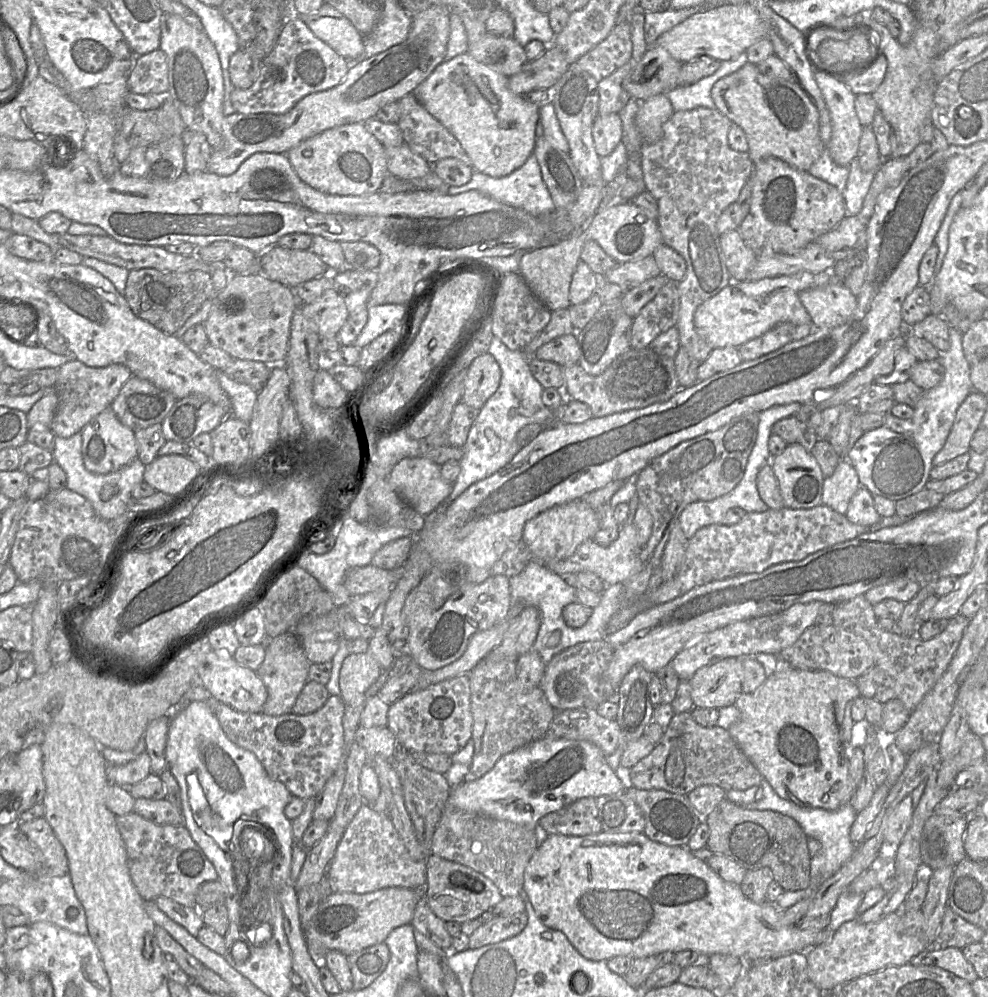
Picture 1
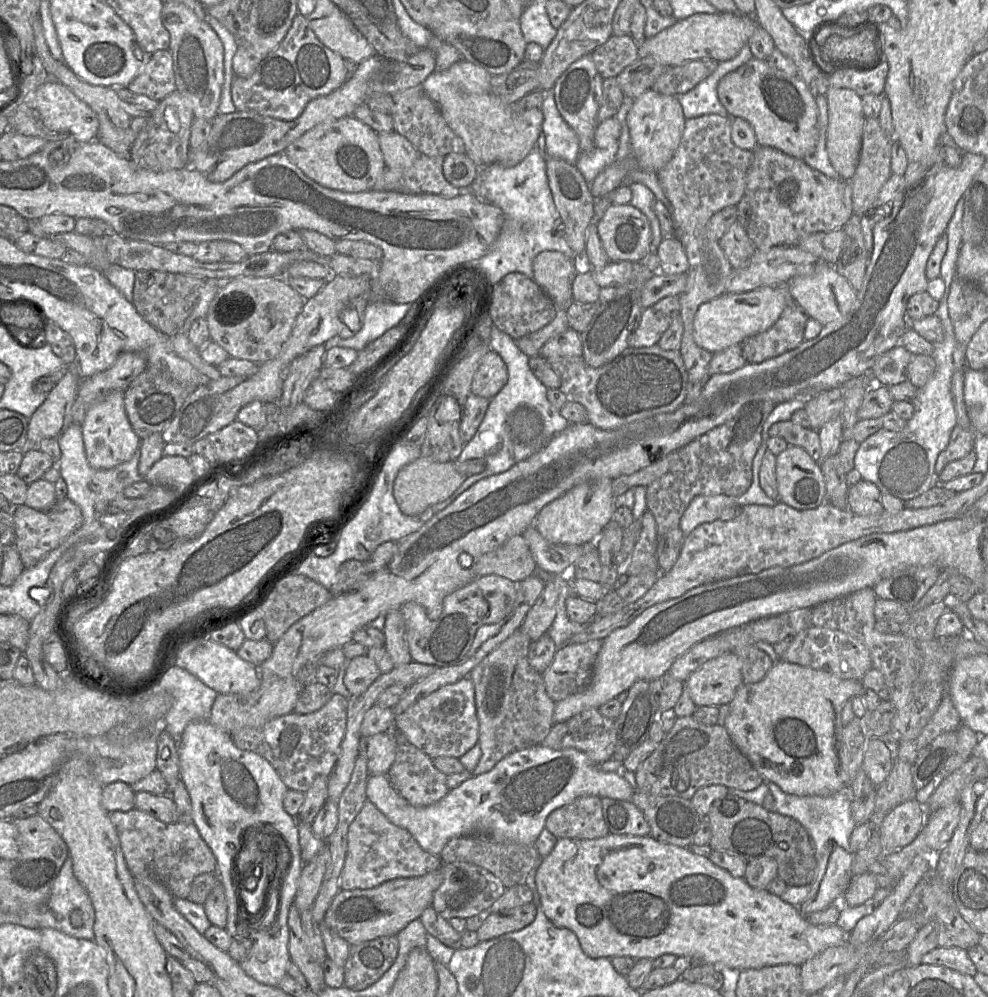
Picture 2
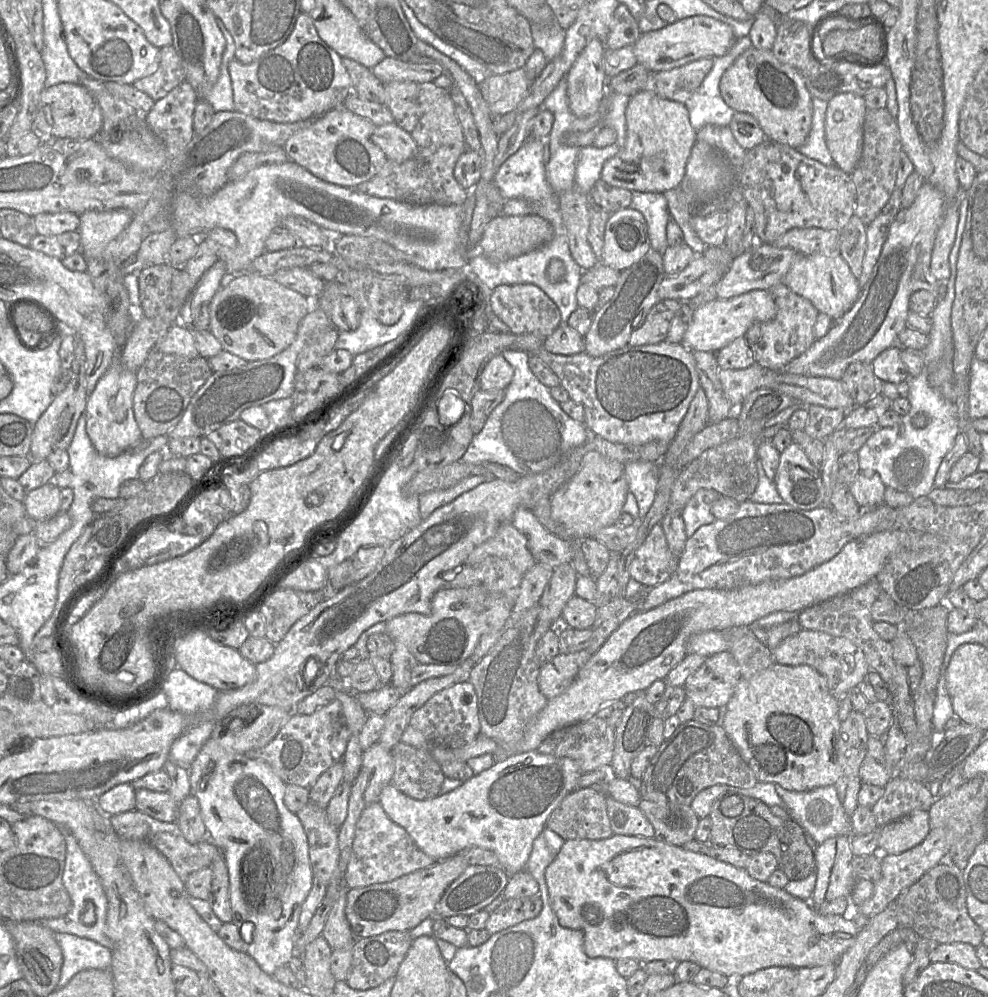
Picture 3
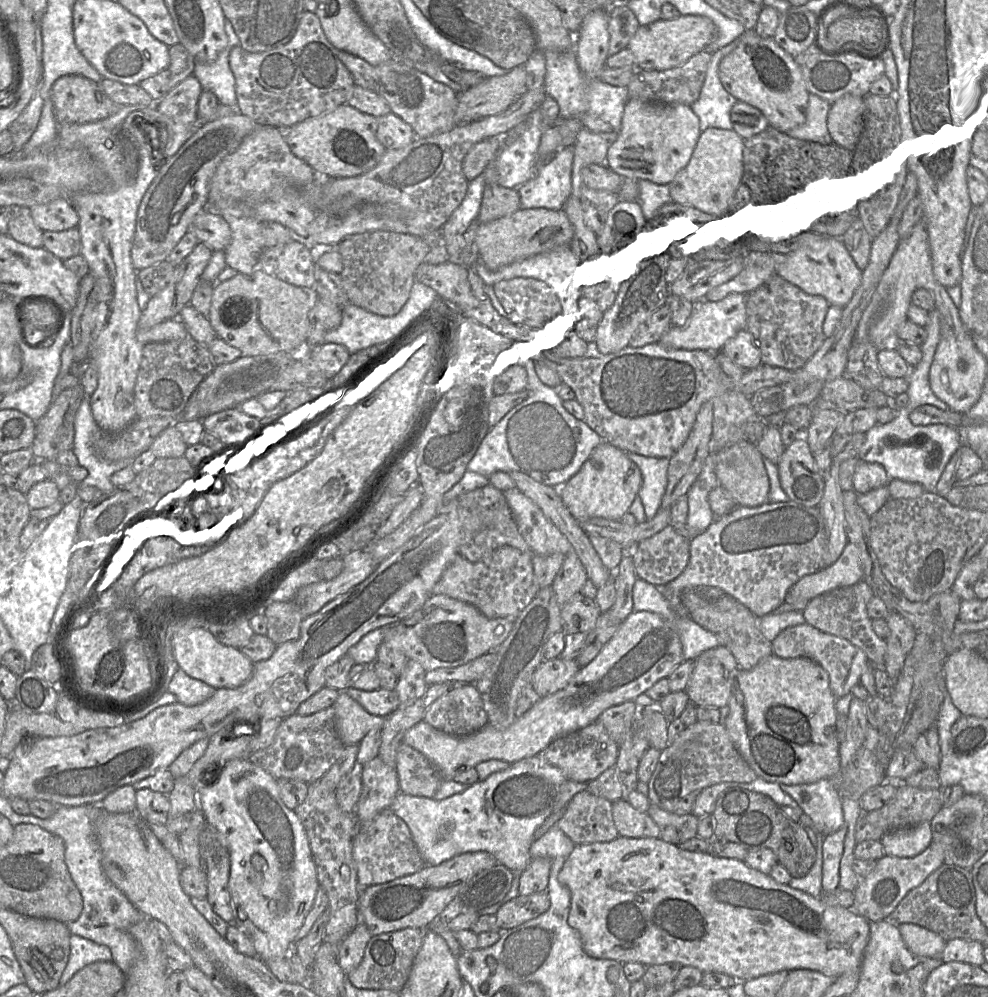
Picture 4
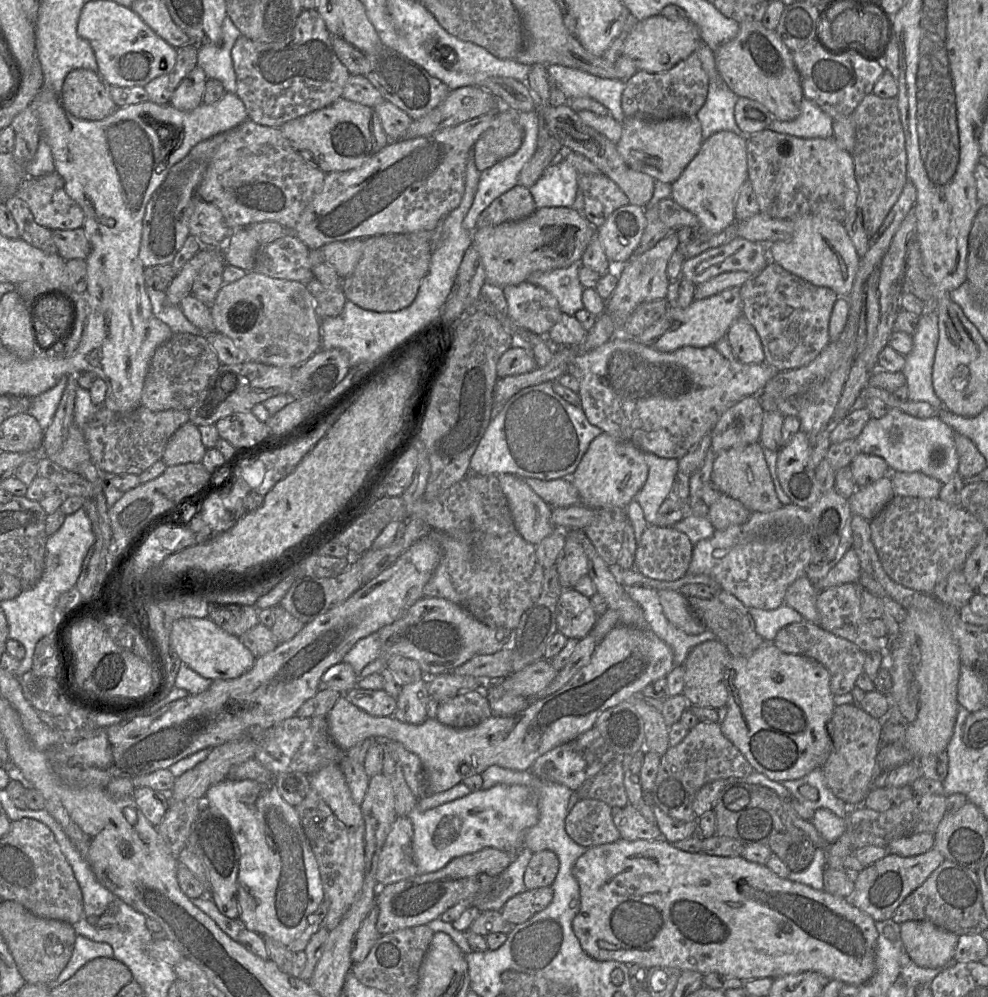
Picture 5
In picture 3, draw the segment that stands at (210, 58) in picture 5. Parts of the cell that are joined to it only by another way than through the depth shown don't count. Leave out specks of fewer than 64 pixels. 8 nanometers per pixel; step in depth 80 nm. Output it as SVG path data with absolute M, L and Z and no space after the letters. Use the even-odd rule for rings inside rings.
M216 17L216 23L224 36L226 44L222 55L218 79L207 91L204 99L213 107L215 112L235 111L229 62L235 56L236 46L222 20Z

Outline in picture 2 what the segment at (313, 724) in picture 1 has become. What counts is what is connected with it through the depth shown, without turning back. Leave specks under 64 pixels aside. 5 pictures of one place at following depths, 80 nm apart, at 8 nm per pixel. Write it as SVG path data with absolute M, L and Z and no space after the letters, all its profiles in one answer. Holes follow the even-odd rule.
M333 693L318 711L300 715L294 712L274 718L259 728L242 728L230 734L234 745L267 760L288 789L306 793L319 776L329 776L341 754L346 733L348 700Z

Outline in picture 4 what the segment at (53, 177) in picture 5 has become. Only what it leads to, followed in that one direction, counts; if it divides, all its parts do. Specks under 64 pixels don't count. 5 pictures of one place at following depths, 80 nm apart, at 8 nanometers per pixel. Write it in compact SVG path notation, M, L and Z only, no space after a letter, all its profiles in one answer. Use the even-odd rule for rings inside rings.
M58 198L30 208L35 225L45 231L65 231L78 228L79 215L71 199Z

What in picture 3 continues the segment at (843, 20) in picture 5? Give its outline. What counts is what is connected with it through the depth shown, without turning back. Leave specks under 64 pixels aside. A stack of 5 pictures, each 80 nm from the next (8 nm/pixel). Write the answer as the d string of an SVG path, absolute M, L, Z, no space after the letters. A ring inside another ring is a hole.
M862 18L861 25L852 30L833 30L822 43L823 53L827 56L847 55L851 61L869 63L886 49L885 26L881 19Z

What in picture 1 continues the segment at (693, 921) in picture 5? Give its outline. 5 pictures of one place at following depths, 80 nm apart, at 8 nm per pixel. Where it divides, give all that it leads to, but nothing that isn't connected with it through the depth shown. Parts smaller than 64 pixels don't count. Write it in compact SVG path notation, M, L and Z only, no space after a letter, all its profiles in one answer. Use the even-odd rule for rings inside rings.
M602 831L586 836L548 835L545 841L538 845L525 868L523 891L537 918L548 928L564 933L573 947L583 957L592 961L607 961L616 956L626 956L632 959L645 958L657 956L665 951L677 953L692 950L702 957L702 961L713 954L722 954L740 958L746 964L766 962L792 953L806 953L809 949L828 942L834 932L829 928L813 931L801 930L796 926L782 926L780 918L783 910L776 904L768 901L762 904L752 902L743 894L740 885L724 881L711 869L708 863L696 858L686 846L668 846L651 840L643 832L609 833Z

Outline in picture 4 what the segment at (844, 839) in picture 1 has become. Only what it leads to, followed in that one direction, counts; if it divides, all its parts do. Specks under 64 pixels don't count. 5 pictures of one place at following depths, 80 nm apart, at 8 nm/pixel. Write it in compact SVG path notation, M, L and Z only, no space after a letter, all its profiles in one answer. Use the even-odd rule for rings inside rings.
M832 779L796 785L780 784L780 787L796 801L821 835L831 835L843 826L842 797ZM805 796L809 796L808 801L804 800Z

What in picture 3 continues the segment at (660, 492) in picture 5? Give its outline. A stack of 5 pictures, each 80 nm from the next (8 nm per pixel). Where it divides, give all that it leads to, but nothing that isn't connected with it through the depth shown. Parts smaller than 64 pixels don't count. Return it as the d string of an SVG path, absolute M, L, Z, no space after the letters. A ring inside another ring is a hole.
M634 461L624 464L628 489L635 496L639 507L637 520L645 517L655 500L659 468L657 462Z

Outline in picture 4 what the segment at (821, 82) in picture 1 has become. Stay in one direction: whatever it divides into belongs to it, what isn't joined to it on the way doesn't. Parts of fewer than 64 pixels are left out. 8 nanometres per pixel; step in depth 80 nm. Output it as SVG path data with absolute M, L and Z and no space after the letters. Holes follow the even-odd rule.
M844 95L830 104L827 129L832 144L853 153L863 130L863 98Z

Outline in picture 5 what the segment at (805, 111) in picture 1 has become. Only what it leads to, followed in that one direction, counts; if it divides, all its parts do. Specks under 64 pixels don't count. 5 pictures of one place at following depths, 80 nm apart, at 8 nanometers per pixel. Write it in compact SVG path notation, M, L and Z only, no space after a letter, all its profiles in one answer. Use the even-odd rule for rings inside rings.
M742 22L738 34L714 52L717 71L728 88L739 97L746 97L764 105L773 118L791 121L800 112L804 98L800 75L792 52L775 30L766 29L760 22Z

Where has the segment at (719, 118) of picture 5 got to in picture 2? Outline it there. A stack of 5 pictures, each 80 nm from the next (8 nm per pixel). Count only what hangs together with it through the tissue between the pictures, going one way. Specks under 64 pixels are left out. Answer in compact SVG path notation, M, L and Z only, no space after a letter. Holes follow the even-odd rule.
M749 44L742 47L731 60L719 62L716 70L698 83L690 91L676 96L683 109L685 119L706 114L729 116L717 95L717 86L721 78L736 70L753 58Z

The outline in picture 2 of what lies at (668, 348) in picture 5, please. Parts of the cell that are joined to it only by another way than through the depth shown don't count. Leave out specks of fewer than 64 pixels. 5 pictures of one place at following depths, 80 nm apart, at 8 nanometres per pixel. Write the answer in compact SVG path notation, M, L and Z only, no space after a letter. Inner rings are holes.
M787 284L761 286L742 293L724 293L698 308L693 323L695 343L712 354L742 344L747 338L769 329L793 301Z

